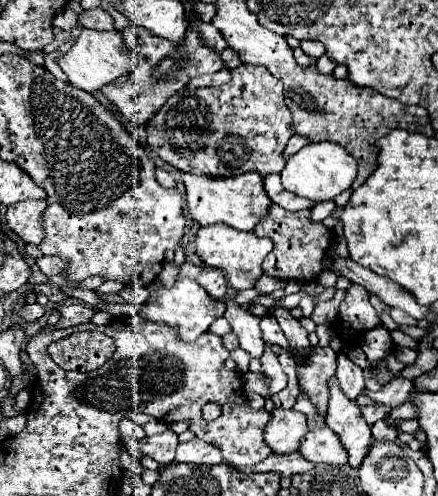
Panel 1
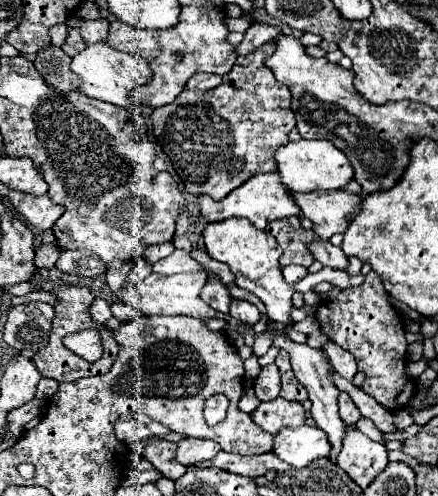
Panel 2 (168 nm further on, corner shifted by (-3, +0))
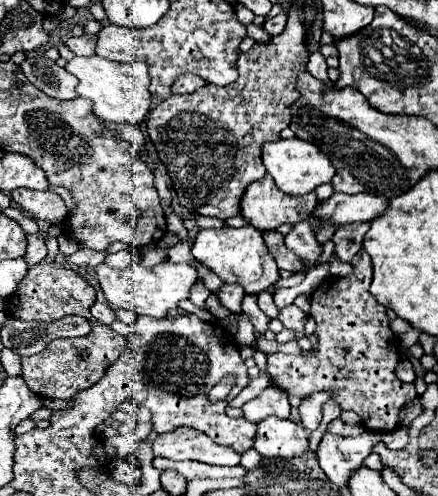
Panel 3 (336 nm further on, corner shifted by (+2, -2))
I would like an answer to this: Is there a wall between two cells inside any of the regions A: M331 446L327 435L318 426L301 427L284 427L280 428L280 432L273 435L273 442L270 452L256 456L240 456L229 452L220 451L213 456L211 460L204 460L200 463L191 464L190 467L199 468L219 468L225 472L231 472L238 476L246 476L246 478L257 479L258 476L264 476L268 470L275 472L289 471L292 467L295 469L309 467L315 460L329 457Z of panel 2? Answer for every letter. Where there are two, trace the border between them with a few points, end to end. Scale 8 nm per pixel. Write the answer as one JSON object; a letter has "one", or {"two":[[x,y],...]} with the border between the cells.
{"A":{"two":[[270,452],[272,451],[280,459],[292,466]]}}

